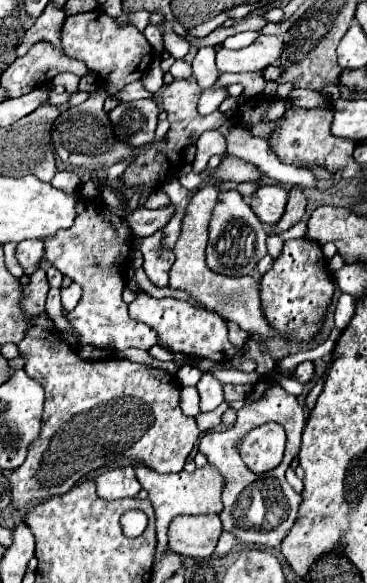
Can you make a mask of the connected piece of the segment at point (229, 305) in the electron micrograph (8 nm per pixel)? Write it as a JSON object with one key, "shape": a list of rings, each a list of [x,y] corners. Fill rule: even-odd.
{"shape":[[[206,183],[204,187],[200,187],[194,193],[194,197],[190,199],[188,211],[184,213],[184,219],[182,219],[180,237],[178,237],[176,247],[174,247],[176,261],[170,269],[170,287],[188,291],[196,301],[206,305],[206,309],[218,313],[224,319],[236,321],[244,331],[248,331],[254,337],[260,337],[260,339],[274,337],[276,331],[266,323],[262,307],[260,307],[260,283],[250,275],[246,275],[246,277],[224,277],[224,275],[212,273],[206,267],[204,249],[206,249],[206,239],[208,239],[208,223],[210,223],[216,199],[218,199],[218,189],[214,183]]]}

